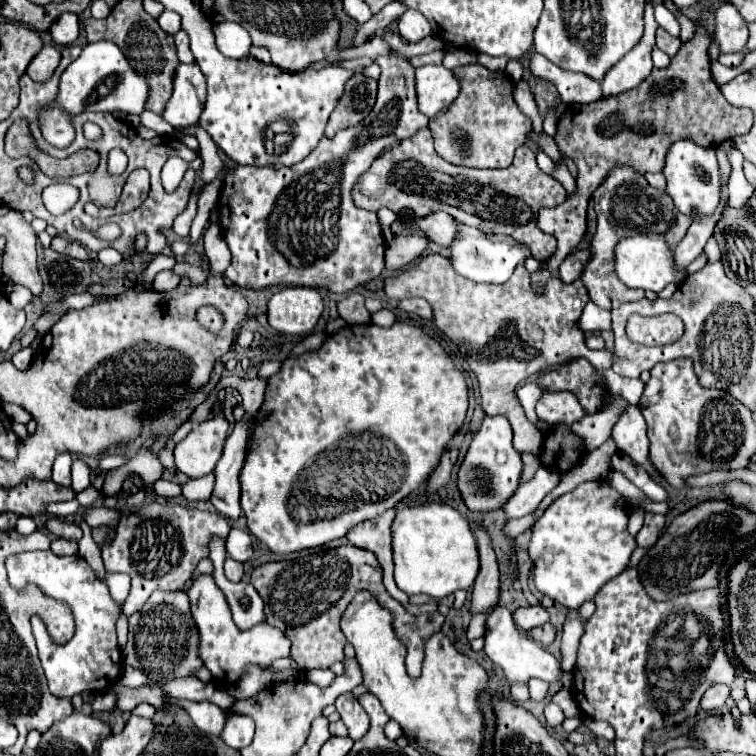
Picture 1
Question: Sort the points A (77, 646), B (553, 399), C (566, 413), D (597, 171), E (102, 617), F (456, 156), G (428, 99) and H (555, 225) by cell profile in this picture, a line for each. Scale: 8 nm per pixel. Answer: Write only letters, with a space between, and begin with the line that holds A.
A E
B C
D H
F
G

